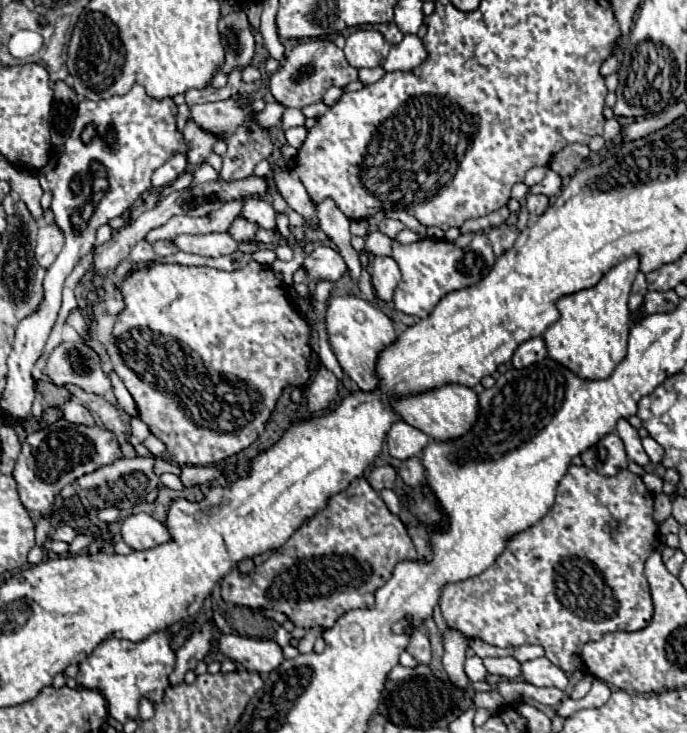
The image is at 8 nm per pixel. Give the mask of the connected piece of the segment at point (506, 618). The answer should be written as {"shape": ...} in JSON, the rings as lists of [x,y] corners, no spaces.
{"shape":[[[570,466],[566,476],[562,478],[562,482],[558,484],[558,494],[556,494],[556,502],[550,508],[550,512],[536,522],[532,528],[520,532],[518,536],[514,536],[508,544],[506,550],[496,558],[496,562],[484,570],[480,576],[474,576],[466,582],[458,582],[458,584],[448,584],[442,590],[440,596],[440,610],[442,616],[446,618],[446,624],[458,632],[462,632],[466,638],[480,638],[486,644],[494,644],[500,648],[516,648],[522,644],[538,644],[544,648],[546,658],[556,664],[560,670],[564,672],[580,672],[584,662],[582,662],[582,646],[586,642],[598,640],[602,638],[602,634],[610,634],[616,630],[624,630],[624,632],[634,632],[634,630],[642,630],[650,624],[650,618],[654,614],[654,604],[650,598],[650,586],[646,582],[644,576],[644,564],[646,558],[654,552],[654,540],[660,536],[658,530],[658,522],[654,520],[654,496],[652,492],[646,488],[646,484],[642,482],[640,476],[632,474],[630,470],[620,470],[616,476],[602,476],[586,466]]]}

